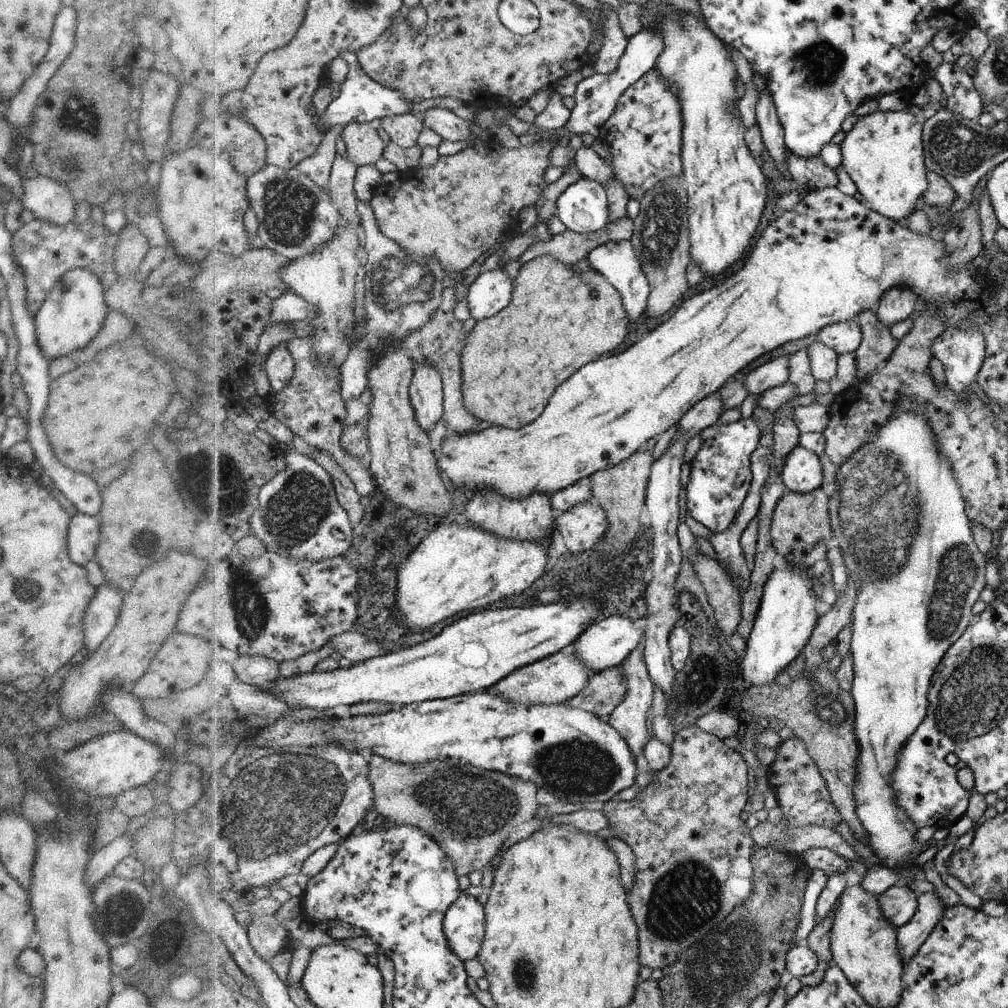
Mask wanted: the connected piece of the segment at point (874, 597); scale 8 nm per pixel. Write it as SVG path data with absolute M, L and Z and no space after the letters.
M900 402L898 412L882 426L878 438L841 461L835 483L838 490L838 507L832 516L835 538L844 554L847 574L852 574L858 582L850 654L854 674L851 694L857 709L856 730L862 752L858 756L854 798L858 802L858 818L870 834L870 850L889 868L910 860L912 852L920 846L914 840L918 828L908 814L898 808L894 790L890 788L896 754L926 717L930 680L948 648L965 635L966 628L973 622L972 606L986 586L986 558L974 544L961 485L954 468L938 452L934 429L934 425L920 416L914 402Z

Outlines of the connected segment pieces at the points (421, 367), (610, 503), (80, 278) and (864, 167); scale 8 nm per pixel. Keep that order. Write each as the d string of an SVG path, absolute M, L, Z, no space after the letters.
M417 364L411 398L418 421L426 432L444 418L444 382L432 364Z
M642 447L634 452L633 456L624 460L622 463L614 464L611 468L597 471L589 477L592 485L593 501L601 508L605 509L606 516L609 517L609 530L606 532L603 540L634 540L638 532L638 516L644 506L644 492L650 475L650 466L654 458L648 450L642 450Z
M75 268L62 275L35 316L38 346L48 360L68 356L93 342L107 317L104 294L100 279L88 269Z
M907 111L874 112L859 117L854 128L846 133L840 144L841 168L854 181L871 210L894 222L908 217L916 210L916 200L929 187L928 166L925 165L924 125Z

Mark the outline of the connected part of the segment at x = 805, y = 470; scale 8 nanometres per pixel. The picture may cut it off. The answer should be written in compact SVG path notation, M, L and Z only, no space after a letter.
M798 445L788 456L782 466L781 480L791 492L808 493L822 485L822 466L814 452Z

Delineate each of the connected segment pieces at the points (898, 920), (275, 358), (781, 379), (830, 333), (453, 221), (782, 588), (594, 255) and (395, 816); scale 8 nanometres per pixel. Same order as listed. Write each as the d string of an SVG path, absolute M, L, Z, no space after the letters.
M903 883L893 885L878 895L882 914L896 929L906 925L916 914L917 898L918 896Z
M286 343L276 347L264 363L273 387L273 393L286 390L290 380L294 378L294 370L296 370L296 360L294 360Z
M783 355L752 370L745 378L746 391L749 394L762 395L766 390L784 385L789 381L788 360L789 356Z
M856 318L828 324L817 335L818 340L832 348L837 355L855 352L861 342L861 330Z
M544 134L540 142L536 144L521 144L518 148L502 148L503 146L498 146L498 148L489 148L484 144L480 145L471 145L466 150L458 152L455 156L442 156L439 161L434 164L434 166L420 168L417 170L416 176L413 180L408 180L405 184L402 184L400 188L397 187L388 187L383 185L382 188L374 196L374 200L369 202L374 208L376 217L378 218L378 224L380 224L380 230L384 232L385 236L392 238L396 241L410 255L410 260L414 262L422 262L430 256L436 256L440 258L442 266L448 273L460 272L471 267L474 262L481 261L486 255L490 254L497 245L501 243L502 234L506 232L506 228L510 228L512 224L518 222L518 214L524 206L535 206L540 194L546 190L548 183L544 179L544 174L546 169L551 165L549 162L549 154L553 148L558 144L558 136L554 134Z
M788 561L784 568L774 569L768 574L754 626L746 640L746 654L740 664L742 680L751 686L772 684L778 672L782 672L800 656L800 650L813 635L814 628L817 628L816 588L820 586L823 586L822 574L813 572L812 567L796 566Z
M628 240L608 241L592 248L586 257L590 262L590 267L605 277L609 284L612 284L614 289L617 289L618 293L621 294L621 300L624 302L626 314L630 316L630 320L636 320L638 316L645 313L650 286L648 285L648 278L642 272L637 252Z
M368 753L368 760L372 768L370 782L376 792L374 809L385 818L387 824L412 825L426 830L455 858L458 877L467 876L473 871L484 870L484 866L494 858L496 852L499 852L499 848L512 832L512 828L534 818L538 808L537 785L534 782L520 780L518 777L491 771L478 772L478 768L471 765L458 768L458 764L446 760L405 764L373 753Z

